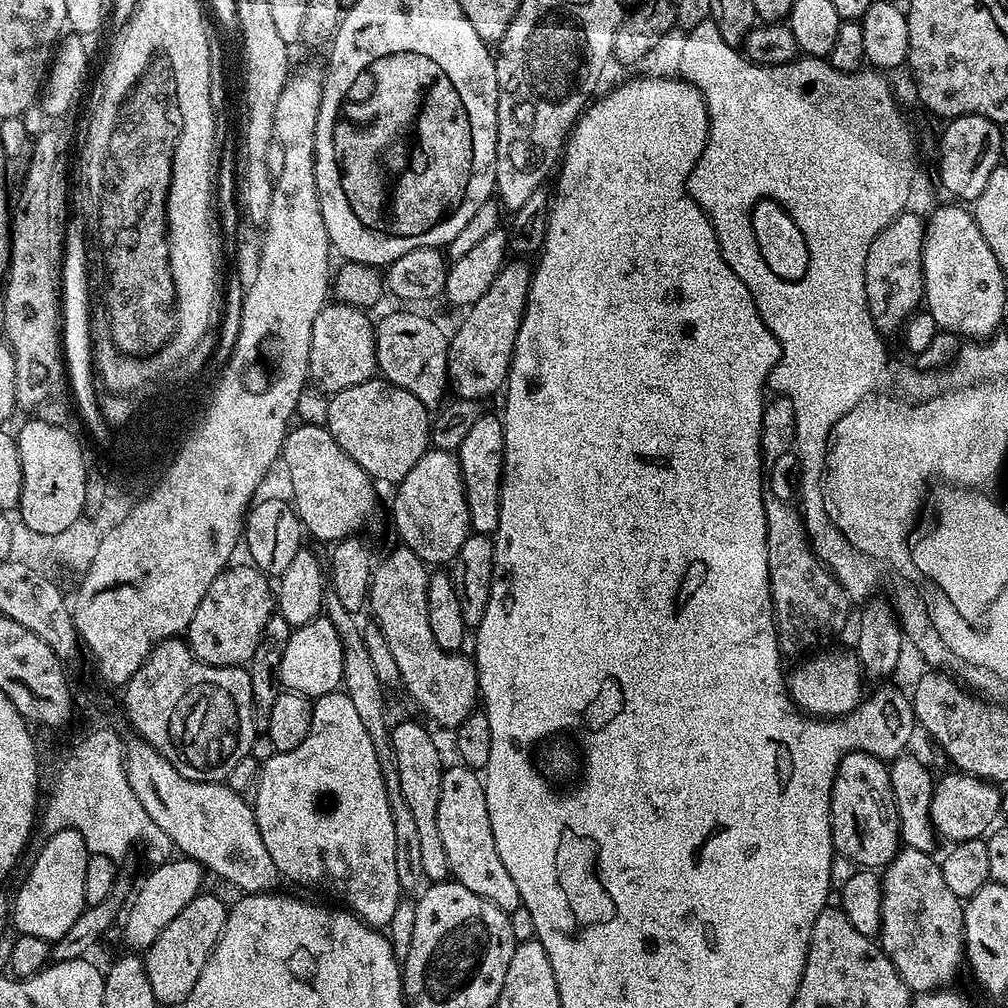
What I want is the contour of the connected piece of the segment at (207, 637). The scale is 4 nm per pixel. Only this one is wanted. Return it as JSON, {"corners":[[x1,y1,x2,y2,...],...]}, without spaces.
{"corners":[[247,563,229,566,210,582,206,598,198,602,186,633,193,654,207,664,244,666,251,660,269,618,274,615,274,588,269,577]]}

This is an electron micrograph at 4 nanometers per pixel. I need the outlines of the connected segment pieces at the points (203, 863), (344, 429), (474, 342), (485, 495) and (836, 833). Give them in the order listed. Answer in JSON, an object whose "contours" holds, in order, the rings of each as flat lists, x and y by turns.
{"contours":[[[132,738,124,745,124,769,130,790,142,802,142,810,170,838,177,853,197,860,201,868,241,888,239,891,244,894,274,892,281,887,278,866,274,866,274,858,270,858,270,850,266,850,266,842,262,842,258,830,255,807,234,789,227,788,227,783,191,780,178,774,154,746,139,738]],[[371,378,335,393,328,401,326,427,334,442,362,466,373,481,385,480,389,486,400,483,414,462,430,448,430,410,410,390,394,386,383,378]],[[516,258,505,263,504,268,490,282,490,290,478,298,472,307,467,309,464,321,460,324,460,329,456,333,451,333,448,342,448,383,451,391,461,400,487,401,487,396,492,396,505,387,508,379,508,365,512,362,514,342,518,338,518,326,524,317,524,307,528,301,528,291,532,285,532,268,529,261,524,258]],[[482,414,458,449,460,473,466,494,466,506,472,523,471,531,476,534,495,534,498,530,500,513,500,485,504,478,504,422,499,415]],[[845,752,836,766,832,801,828,814,832,821,832,846,861,869,887,868,902,847,898,810,890,786,889,765,870,752]]]}

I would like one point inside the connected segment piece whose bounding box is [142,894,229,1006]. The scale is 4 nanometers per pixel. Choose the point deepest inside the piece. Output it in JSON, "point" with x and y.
{"point":[173,962]}

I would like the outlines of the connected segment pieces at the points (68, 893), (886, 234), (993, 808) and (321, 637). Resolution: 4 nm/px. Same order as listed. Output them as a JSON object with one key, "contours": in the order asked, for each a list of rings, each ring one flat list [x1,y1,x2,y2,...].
{"contours":[[[73,828,58,830,58,834,47,837,43,842,45,844,41,846,40,853,37,854,36,861,28,872,28,877,21,882,16,896,14,892,14,899,10,904,10,920,14,928,17,928,15,931,19,935,54,942,62,938,62,934,66,934,66,930,70,930,70,926,74,926,74,922,78,922,78,918,84,913,86,907,84,879,86,878,86,862,90,853,82,834,78,834,78,830]],[[906,210,894,218,894,222,890,222,874,242,870,242,870,254,866,254,866,302,870,306,874,326,882,334,899,333,924,300,924,226,923,219,919,220,912,210]],[[951,771,941,780,939,777,932,790,930,802,932,829,941,841,979,840,993,827,992,819,1000,812,1001,789,991,780,971,776,968,772]],[[321,614,306,622,301,628,293,628,290,642,286,642,286,651,282,653,280,663,280,683,289,692,297,692,309,698,325,696,337,691,343,685,342,642,334,622]]]}

